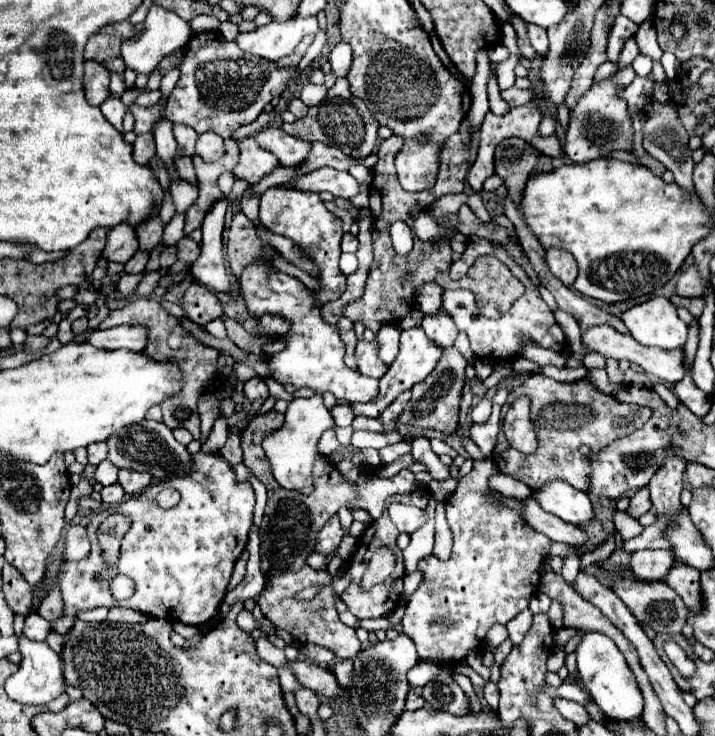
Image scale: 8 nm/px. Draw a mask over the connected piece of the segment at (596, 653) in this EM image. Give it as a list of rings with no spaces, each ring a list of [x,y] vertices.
[[[585,632],[581,644],[577,646],[577,668],[579,674],[591,692],[595,704],[613,720],[633,720],[641,718],[643,714],[643,694],[637,686],[635,674],[631,672],[629,664],[625,662],[625,656],[619,652],[615,642],[603,634],[597,632]]]

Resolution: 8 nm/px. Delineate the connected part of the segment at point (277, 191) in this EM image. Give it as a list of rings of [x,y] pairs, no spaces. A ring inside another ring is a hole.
[[[269,188],[261,196],[261,212],[259,212],[261,224],[275,232],[281,234],[307,256],[317,266],[317,280],[321,284],[319,290],[315,290],[315,302],[319,306],[337,300],[345,292],[345,276],[339,270],[339,256],[341,256],[341,236],[343,236],[343,222],[335,214],[331,214],[325,204],[319,200],[319,194],[315,192],[301,192],[301,190],[285,190],[285,188]]]

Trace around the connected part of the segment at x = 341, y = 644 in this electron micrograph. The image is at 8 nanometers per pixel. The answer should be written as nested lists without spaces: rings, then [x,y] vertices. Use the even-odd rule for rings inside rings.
[[[271,410],[263,416],[255,416],[251,420],[251,424],[241,432],[243,464],[269,490],[267,492],[269,500],[267,500],[265,516],[263,516],[263,522],[259,526],[261,554],[263,554],[261,556],[261,570],[267,576],[269,586],[267,586],[267,590],[261,592],[259,606],[261,606],[261,612],[265,614],[265,618],[269,618],[277,628],[291,632],[293,638],[299,640],[301,644],[313,642],[313,644],[319,644],[323,648],[329,648],[331,652],[335,652],[337,658],[355,658],[355,654],[361,650],[361,642],[355,636],[355,628],[345,626],[337,616],[337,610],[335,610],[337,598],[331,592],[331,574],[329,572],[317,572],[317,570],[309,568],[305,564],[305,560],[307,560],[309,554],[313,554],[313,546],[315,546],[315,538],[317,538],[319,530],[325,526],[325,522],[331,516],[337,514],[339,508],[367,510],[373,516],[373,520],[377,520],[383,514],[383,506],[385,506],[385,500],[389,496],[409,494],[419,484],[417,484],[411,470],[401,470],[393,478],[379,478],[379,476],[359,474],[357,486],[353,490],[353,486],[339,474],[339,470],[325,456],[319,456],[319,462],[315,462],[315,468],[313,468],[315,490],[309,496],[301,496],[297,492],[283,490],[275,482],[275,478],[271,474],[271,464],[267,462],[267,458],[263,454],[263,448],[261,448],[263,434],[269,434],[271,430],[277,430],[279,426],[283,426],[283,416],[275,410]],[[319,582],[325,584],[321,594],[317,594],[313,600],[307,600],[307,602],[295,600],[295,594],[299,590],[303,590],[311,584],[319,584]]]

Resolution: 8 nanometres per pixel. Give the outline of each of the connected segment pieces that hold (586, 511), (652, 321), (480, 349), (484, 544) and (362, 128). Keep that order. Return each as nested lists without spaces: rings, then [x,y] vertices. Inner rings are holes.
[[[565,480],[545,482],[539,490],[535,490],[535,500],[545,512],[579,528],[589,528],[593,522],[593,506],[589,496],[575,490]]]
[[[663,296],[625,310],[621,320],[643,346],[673,350],[687,342],[689,326],[675,314],[675,306]]]
[[[471,236],[467,240],[467,248],[461,256],[459,262],[453,262],[451,266],[451,278],[457,280],[457,268],[469,268],[469,262],[475,262],[479,256],[483,254],[489,254],[489,256],[495,256],[499,258],[505,266],[509,266],[509,270],[513,272],[513,276],[517,280],[521,280],[521,284],[525,286],[525,294],[515,300],[513,308],[509,308],[509,314],[501,316],[499,320],[489,320],[485,316],[479,316],[477,312],[477,306],[475,306],[475,297],[471,291],[468,290],[445,290],[443,292],[443,310],[447,310],[451,314],[451,318],[455,320],[455,326],[457,330],[465,332],[469,336],[469,342],[471,342],[471,350],[475,352],[477,358],[481,360],[489,360],[489,362],[497,362],[497,360],[513,360],[519,352],[519,346],[521,346],[521,338],[527,338],[527,340],[535,340],[539,342],[541,346],[545,348],[551,348],[555,352],[563,352],[565,350],[565,334],[561,330],[561,326],[555,322],[555,316],[553,312],[547,308],[547,304],[543,302],[543,298],[539,296],[539,290],[531,284],[531,280],[527,278],[527,274],[523,272],[521,266],[517,266],[507,254],[505,250],[499,250],[495,248],[491,242],[479,238],[479,236]]]
[[[487,458],[475,462],[473,470],[461,478],[457,490],[445,500],[455,540],[453,554],[447,562],[429,554],[417,566],[423,580],[405,606],[403,632],[415,642],[421,660],[465,660],[471,648],[481,648],[493,624],[507,624],[525,610],[541,582],[541,564],[547,560],[551,540],[533,530],[519,514],[499,510],[487,498],[487,478],[493,474],[499,472]]]
[[[339,78],[335,82],[335,86],[327,92],[327,98],[321,106],[317,108],[309,108],[307,116],[301,120],[295,120],[293,124],[281,124],[281,130],[285,130],[287,134],[293,134],[297,138],[309,140],[309,142],[325,142],[325,144],[333,144],[337,148],[347,148],[351,158],[365,158],[375,150],[375,140],[377,140],[377,130],[379,130],[379,122],[375,120],[375,116],[369,112],[369,108],[359,100],[353,98],[347,86],[347,78]]]

